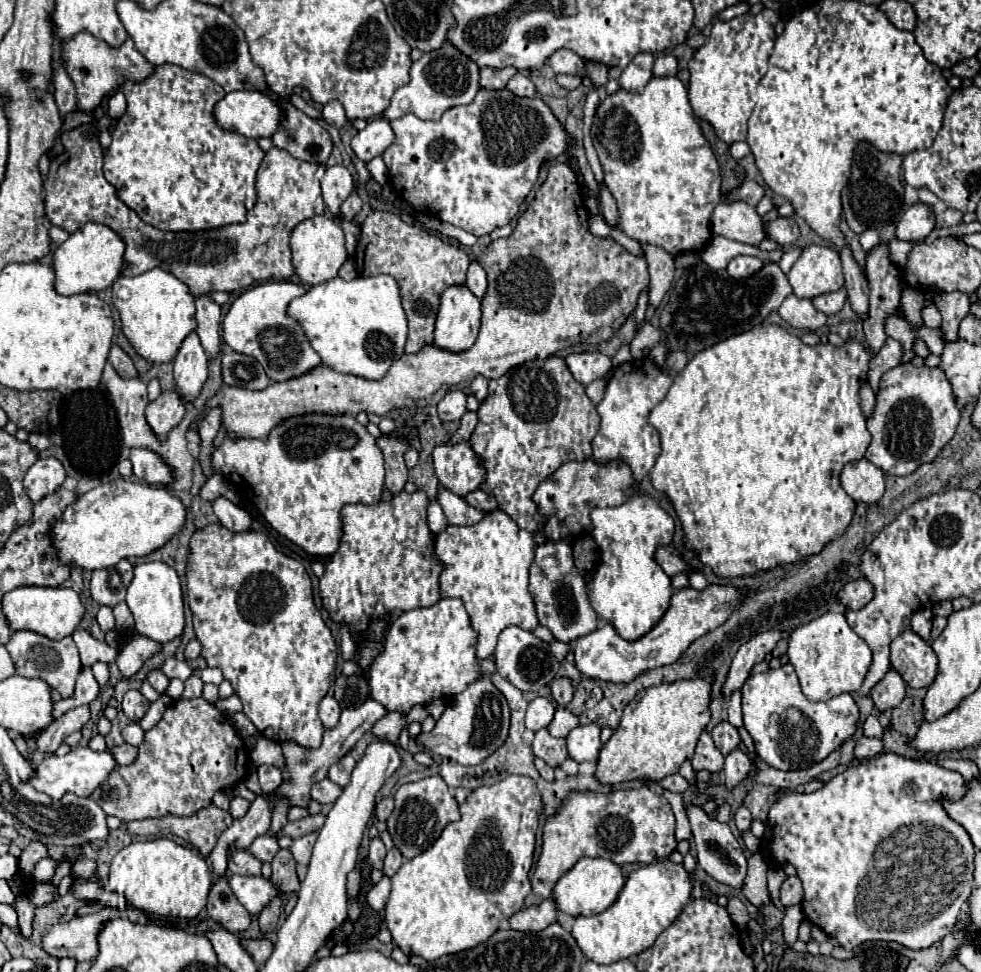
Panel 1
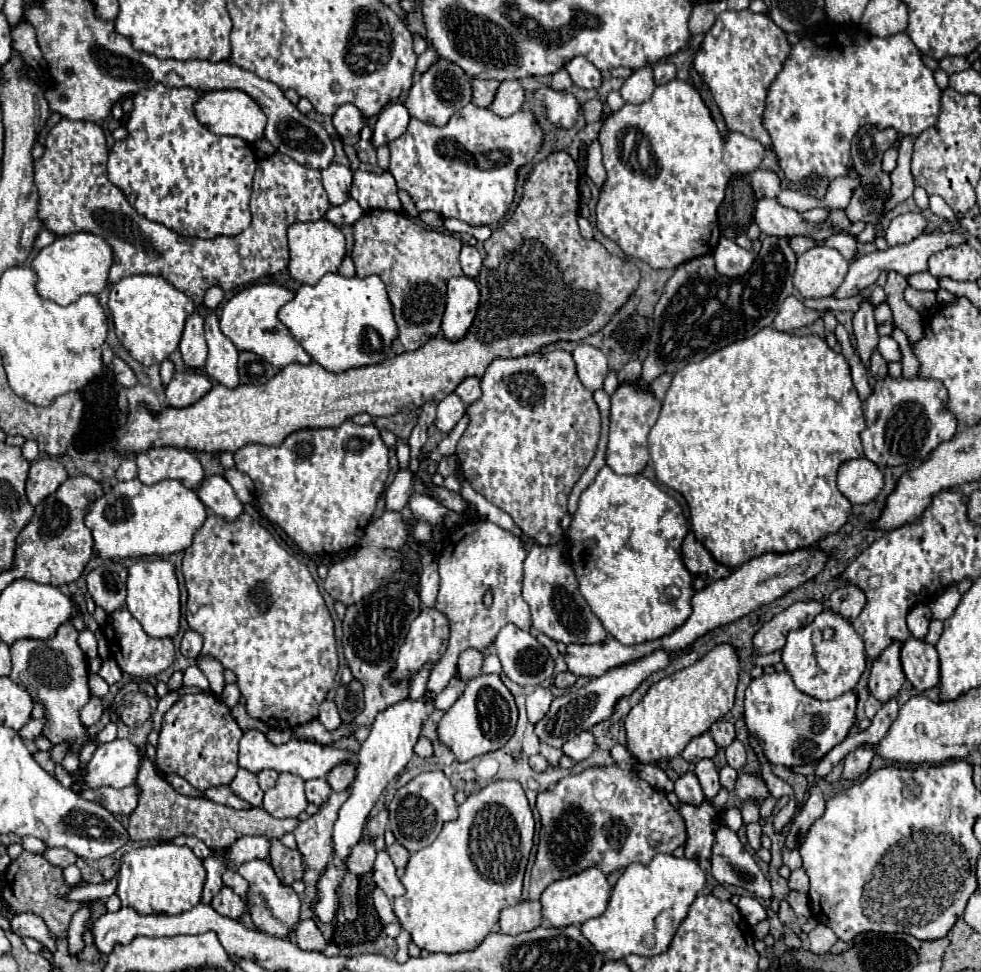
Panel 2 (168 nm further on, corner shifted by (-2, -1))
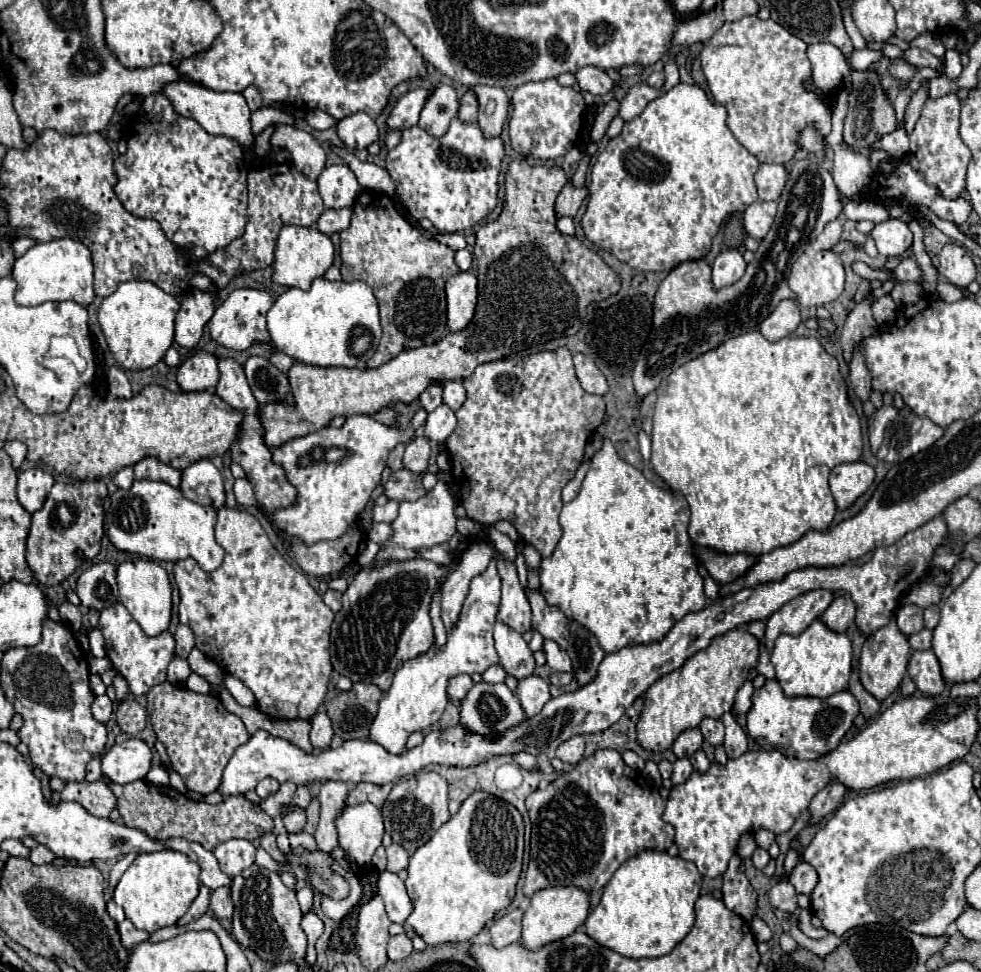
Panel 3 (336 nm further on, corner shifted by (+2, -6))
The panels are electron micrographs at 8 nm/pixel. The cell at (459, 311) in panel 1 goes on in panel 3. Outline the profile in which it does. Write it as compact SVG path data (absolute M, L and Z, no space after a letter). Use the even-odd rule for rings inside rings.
M459 272L445 284L447 292L447 328L449 332L463 330L475 312L477 278L473 272Z

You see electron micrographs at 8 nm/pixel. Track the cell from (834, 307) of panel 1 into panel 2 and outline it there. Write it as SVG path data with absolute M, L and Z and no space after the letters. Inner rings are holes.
M951 231L951 233L931 233L931 235L923 233L923 235L919 235L917 239L913 239L911 243L907 243L907 245L889 247L889 249L885 249L885 251L873 251L873 253L867 253L867 255L863 255L863 257L859 257L859 259L853 259L853 261L849 263L849 273L847 273L843 285L837 289L835 297L843 299L843 297L857 295L861 289L873 285L873 283L877 281L877 277L879 277L883 271L897 271L897 273L901 273L903 277L913 275L913 273L927 271L927 261L929 261L929 257L931 257L933 253L937 253L937 251L941 251L941 249L945 249L945 247L951 247L951 245L961 245L961 243L965 243L965 237L959 235L959 233L953 233L953 231Z

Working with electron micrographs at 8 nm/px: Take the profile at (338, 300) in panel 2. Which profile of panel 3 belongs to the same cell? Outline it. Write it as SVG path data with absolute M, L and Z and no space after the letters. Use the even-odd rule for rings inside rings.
M317 278L311 288L299 290L289 288L283 292L273 308L267 312L267 330L271 342L277 350L289 354L291 358L313 364L313 366L345 366L345 368L365 368L367 360L375 354L381 340L381 322L379 322L379 306L373 290L365 282L331 282L327 278Z

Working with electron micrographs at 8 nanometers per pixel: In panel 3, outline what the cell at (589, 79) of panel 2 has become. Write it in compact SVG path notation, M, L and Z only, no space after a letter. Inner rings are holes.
M595 66L579 68L575 72L575 78L577 78L577 84L579 84L581 90L591 92L595 96L603 96L613 88L613 80L603 70L599 70Z

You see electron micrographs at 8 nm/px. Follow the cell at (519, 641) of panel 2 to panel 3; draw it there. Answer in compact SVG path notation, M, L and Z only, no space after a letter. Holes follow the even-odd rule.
M497 622L493 628L493 640L495 640L495 650L499 654L499 662L505 674L513 676L515 680L523 680L535 674L537 664L535 664L533 652L529 650L527 642L519 632Z

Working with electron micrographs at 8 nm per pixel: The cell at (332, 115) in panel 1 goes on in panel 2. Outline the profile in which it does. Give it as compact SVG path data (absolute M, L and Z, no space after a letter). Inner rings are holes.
M341 105L333 115L333 125L341 137L355 137L365 127L365 117L355 105Z

